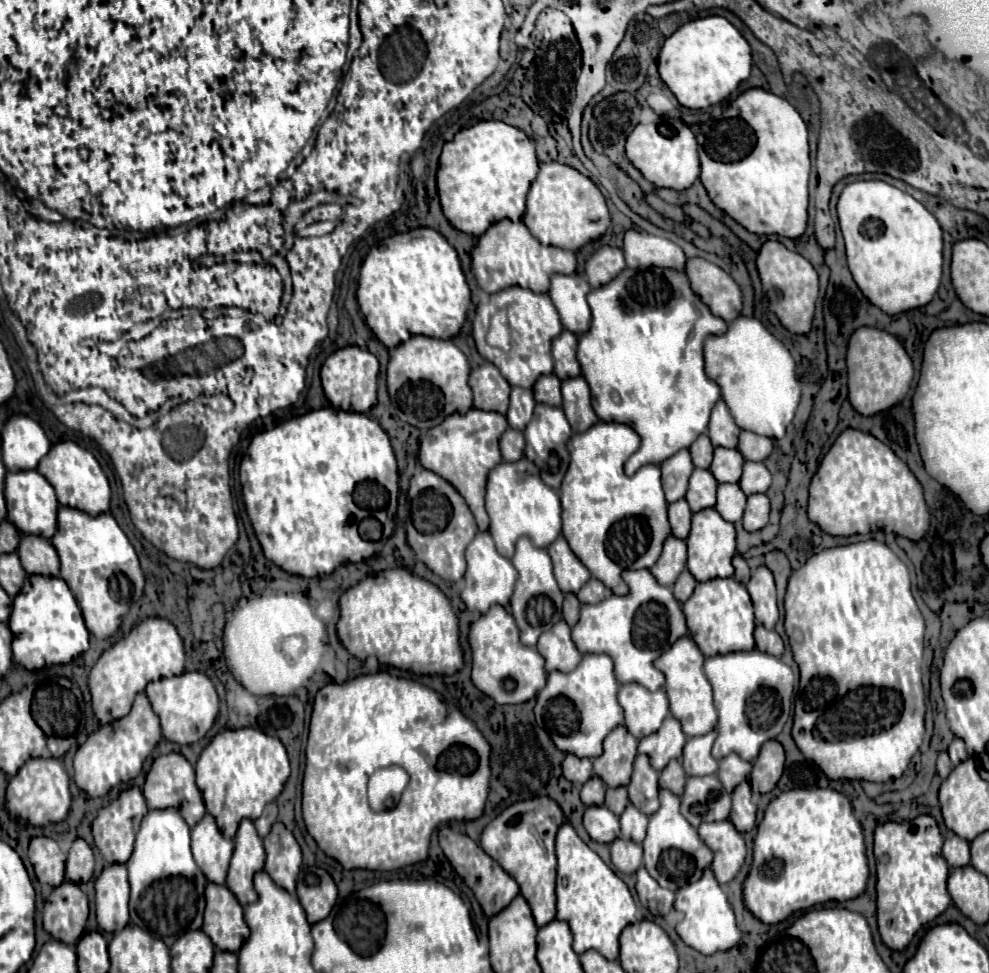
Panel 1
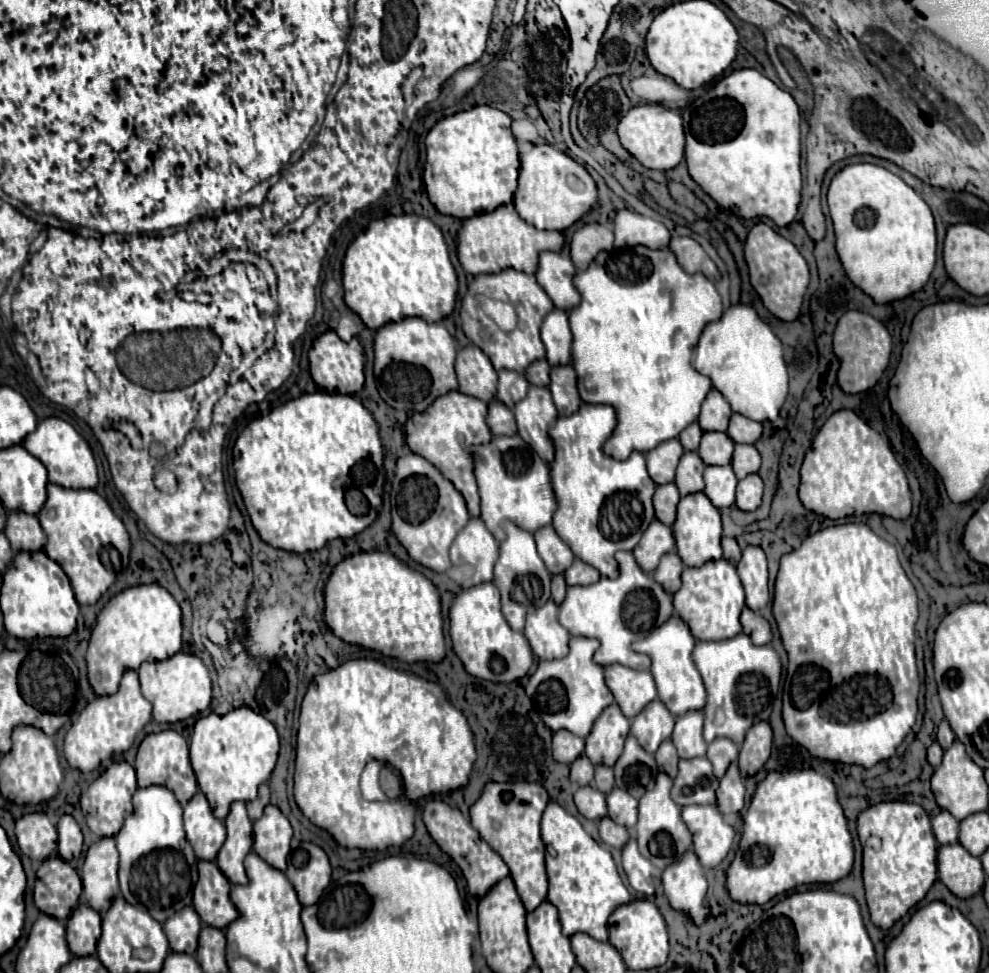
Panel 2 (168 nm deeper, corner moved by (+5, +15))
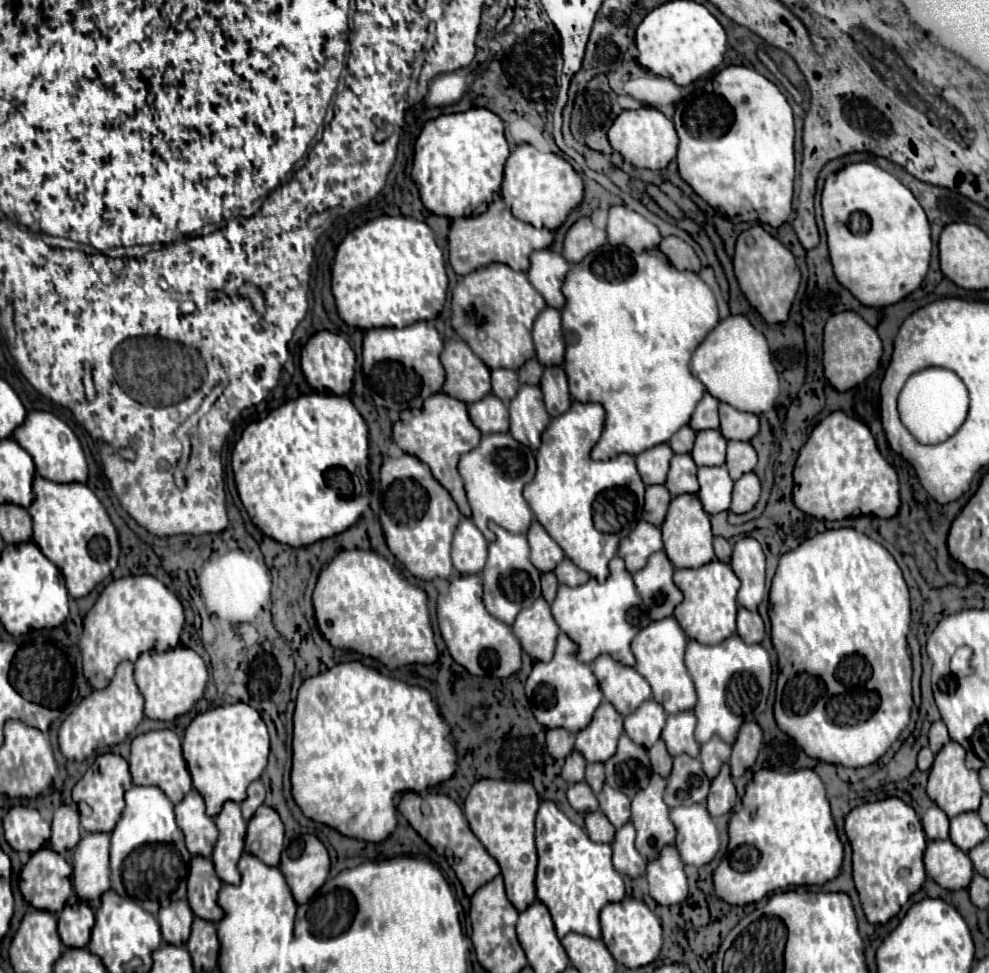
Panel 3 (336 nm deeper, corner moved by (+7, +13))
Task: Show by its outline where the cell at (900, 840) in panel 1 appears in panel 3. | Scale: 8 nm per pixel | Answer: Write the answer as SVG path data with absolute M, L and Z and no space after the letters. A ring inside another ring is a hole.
M897 797L855 807L845 817L845 831L853 847L853 879L869 923L887 923L925 883L923 853L927 837L921 819Z

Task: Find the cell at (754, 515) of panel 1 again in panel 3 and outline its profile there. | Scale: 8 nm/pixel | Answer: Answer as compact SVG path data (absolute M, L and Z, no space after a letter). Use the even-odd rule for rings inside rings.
M755 473L743 475L739 481L735 481L731 511L733 513L751 511L755 507L755 503L759 501L759 493L761 493L761 483L759 483L757 475Z

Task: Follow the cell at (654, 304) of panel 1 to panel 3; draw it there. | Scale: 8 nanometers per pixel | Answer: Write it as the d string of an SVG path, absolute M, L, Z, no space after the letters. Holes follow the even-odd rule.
M603 245L601 249L589 253L581 263L573 265L569 269L569 275L565 277L565 283L563 283L563 291L565 291L565 299L567 299L567 305L561 309L561 319L563 319L563 327L565 331L577 335L569 341L569 347L565 351L565 373L569 377L569 389L571 389L571 395L575 401L581 401L581 403L589 403L589 401L595 401L595 403L601 403L607 411L607 421L605 421L605 431L601 435L601 439L597 441L597 447L593 447L591 455L593 459L601 459L601 461L607 461L607 459L615 459L617 455L621 453L629 453L629 455L639 455L641 451L645 449L651 449L659 443L667 443L671 439L673 433L677 433L683 425L689 423L693 411L695 411L695 405L701 401L703 393L705 393L705 385L695 379L689 371L689 361L691 361L691 355L693 351L697 349L697 345L701 343L701 339L705 339L705 335L719 323L719 315L717 315L717 303L715 303L715 295L713 291L699 279L697 273L693 271L677 271L669 261L667 257L655 247L649 251L643 251L643 253L633 253L629 251L627 247L613 247L613 245Z

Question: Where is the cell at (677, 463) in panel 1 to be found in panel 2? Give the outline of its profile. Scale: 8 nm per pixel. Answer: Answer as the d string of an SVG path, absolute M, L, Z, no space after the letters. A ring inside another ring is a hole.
M679 439L663 441L663 445L657 445L655 449L651 449L651 453L645 455L649 477L657 485L671 483L675 479L675 469L677 469L681 455L683 455L683 447Z

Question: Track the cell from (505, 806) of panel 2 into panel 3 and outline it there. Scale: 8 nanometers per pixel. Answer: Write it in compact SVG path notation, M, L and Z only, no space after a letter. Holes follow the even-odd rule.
M479 779L463 805L471 831L493 855L501 867L505 879L505 891L517 911L525 911L535 903L535 873L537 873L537 849L535 849L535 813L539 809L539 795L529 781L495 781Z

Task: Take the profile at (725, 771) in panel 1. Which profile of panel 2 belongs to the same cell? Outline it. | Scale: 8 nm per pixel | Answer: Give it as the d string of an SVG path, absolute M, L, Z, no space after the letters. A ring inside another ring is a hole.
M717 737L715 741L711 741L707 747L707 759L713 765L715 777L721 779L723 773L727 771L729 763L733 763L737 759L737 755L739 755L739 747L731 739Z

